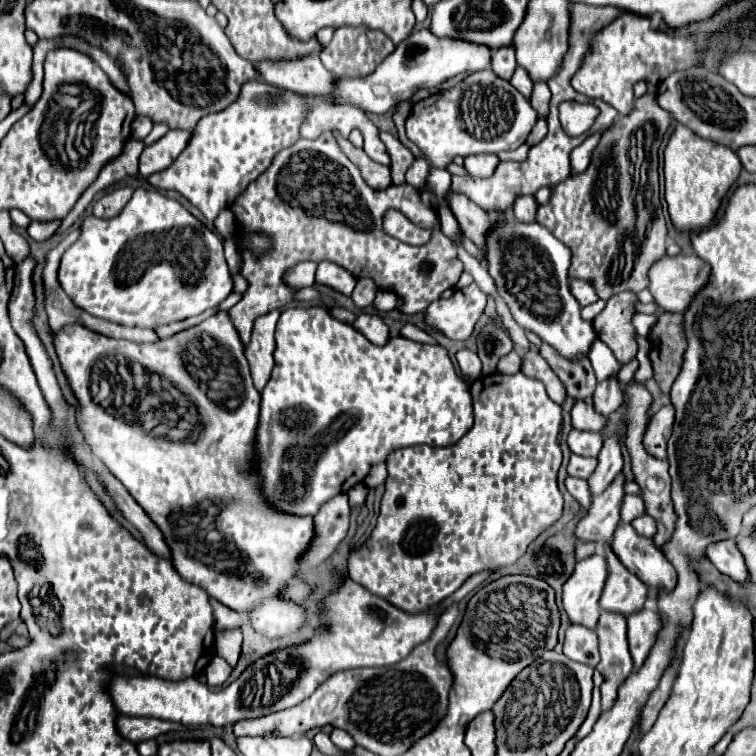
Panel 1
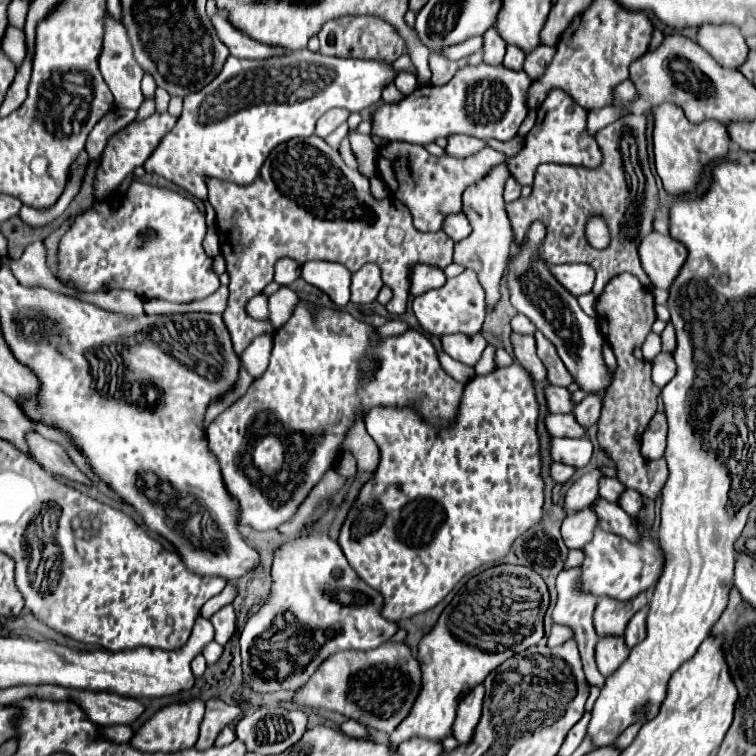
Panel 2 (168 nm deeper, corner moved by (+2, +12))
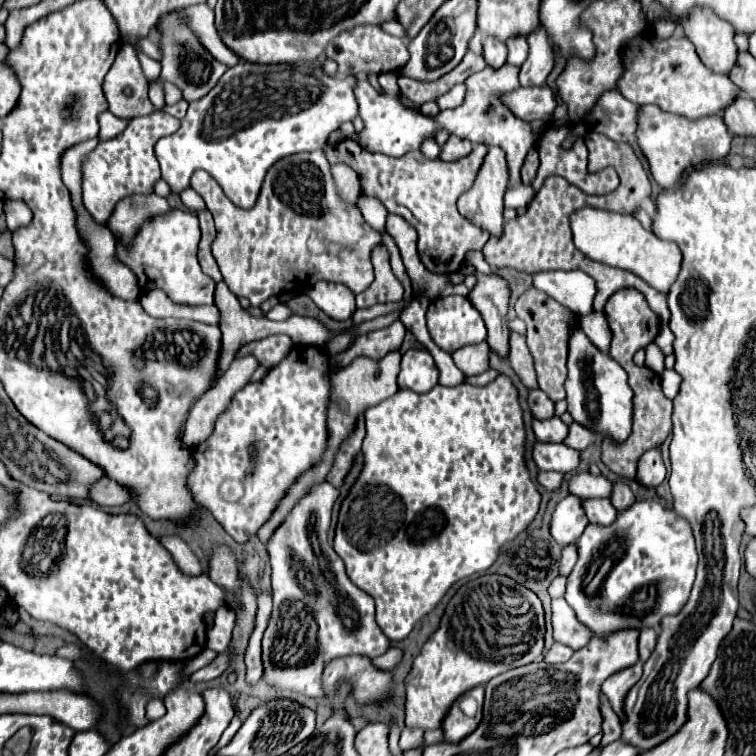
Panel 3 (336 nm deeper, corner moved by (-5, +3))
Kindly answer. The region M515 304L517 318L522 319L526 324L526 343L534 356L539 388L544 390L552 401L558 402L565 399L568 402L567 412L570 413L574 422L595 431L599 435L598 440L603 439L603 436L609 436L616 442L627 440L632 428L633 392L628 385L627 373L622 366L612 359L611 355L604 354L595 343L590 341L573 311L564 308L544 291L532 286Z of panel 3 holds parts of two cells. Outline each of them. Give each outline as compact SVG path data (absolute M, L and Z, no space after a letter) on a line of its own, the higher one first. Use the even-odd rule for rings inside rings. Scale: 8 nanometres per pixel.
M528 288L524 294L516 301L517 318L522 319L526 324L525 338L530 353L534 356L534 364L539 383L539 388L544 393L558 402L565 399L567 393L565 382L567 379L567 356L568 356L568 338L571 324L578 321L578 317L564 308L558 301L549 297L544 291L534 288Z
M580 322L571 324L570 334L568 338L568 356L567 356L567 379L565 382L567 403L567 412L570 413L574 422L584 425L587 429L592 429L597 435L598 440L603 436L609 436L616 442L627 440L632 428L632 412L633 412L633 392L628 385L627 373L622 369L618 362L612 359L611 355L604 354L595 343L590 341L588 335L584 333Z

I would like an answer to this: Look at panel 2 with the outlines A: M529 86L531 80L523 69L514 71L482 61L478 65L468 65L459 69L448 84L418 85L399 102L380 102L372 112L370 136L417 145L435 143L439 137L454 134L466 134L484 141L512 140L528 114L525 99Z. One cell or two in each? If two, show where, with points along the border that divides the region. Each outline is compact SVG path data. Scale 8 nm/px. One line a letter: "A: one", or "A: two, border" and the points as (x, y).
A: one

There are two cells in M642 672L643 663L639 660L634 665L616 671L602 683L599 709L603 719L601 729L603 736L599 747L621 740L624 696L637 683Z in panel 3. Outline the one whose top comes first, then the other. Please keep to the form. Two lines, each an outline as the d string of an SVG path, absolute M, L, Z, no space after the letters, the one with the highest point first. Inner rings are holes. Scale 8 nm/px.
M639 660L636 664L625 669L616 671L602 683L601 692L610 700L615 713L619 714L620 720L623 717L624 696L628 690L640 679L643 672L643 663Z
M601 692L599 696L600 701L600 714L602 716L602 741L599 747L606 746L607 743L612 743L621 740L621 720L619 714L615 713L608 697Z

